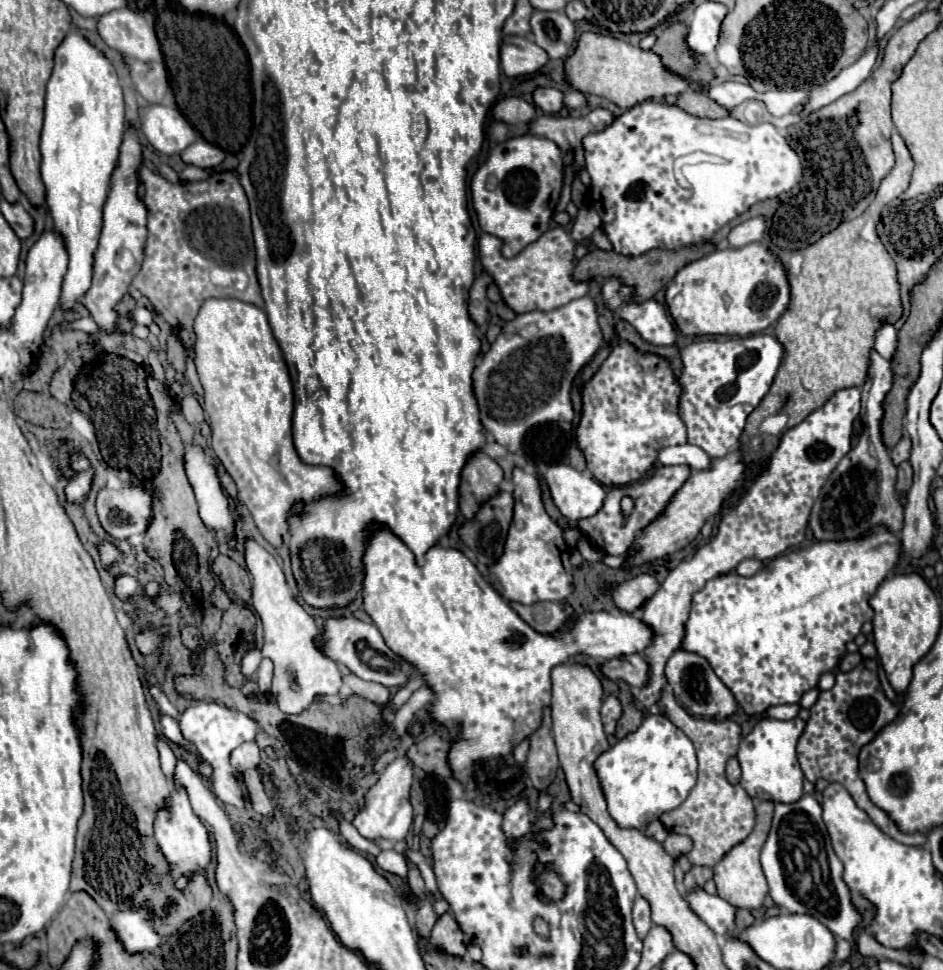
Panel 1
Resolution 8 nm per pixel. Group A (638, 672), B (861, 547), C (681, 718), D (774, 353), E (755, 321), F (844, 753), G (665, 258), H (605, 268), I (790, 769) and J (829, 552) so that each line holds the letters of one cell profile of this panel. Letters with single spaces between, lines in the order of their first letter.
A
B J
C
D
E
F
G H
I

